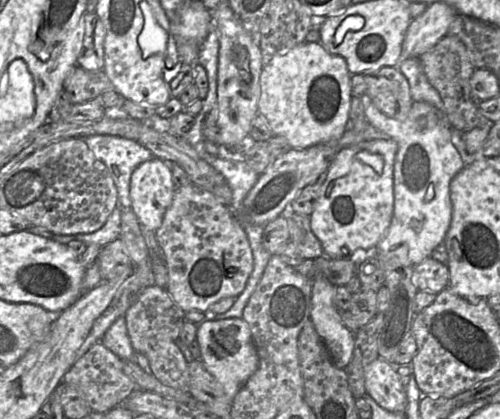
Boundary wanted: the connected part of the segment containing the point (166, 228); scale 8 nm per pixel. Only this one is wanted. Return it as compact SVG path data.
M196 184L176 189L155 236L165 256L168 271L166 291L183 311L207 312L221 299L237 298L244 290L253 269L253 254L247 234L230 207L224 206L209 191Z

